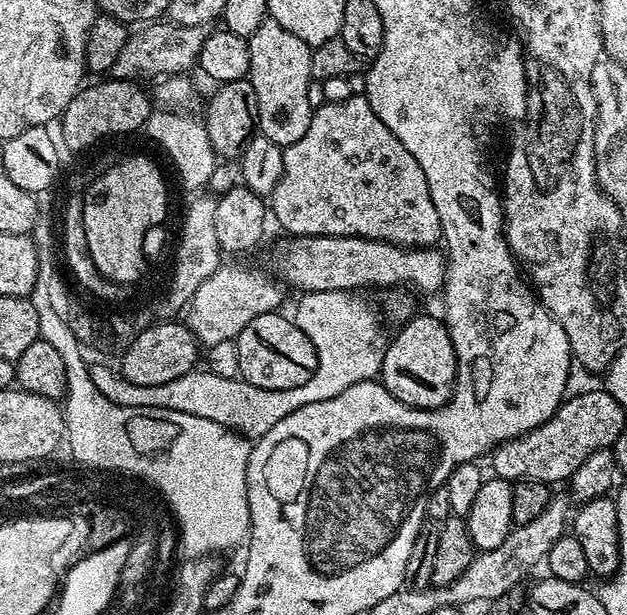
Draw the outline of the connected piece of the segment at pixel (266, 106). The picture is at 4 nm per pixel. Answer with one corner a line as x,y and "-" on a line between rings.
268,18
247,40
249,45
249,78
257,93
258,134
269,137
278,147
301,141
309,129
313,108
309,105
311,53
313,48
301,37
293,37
285,25

